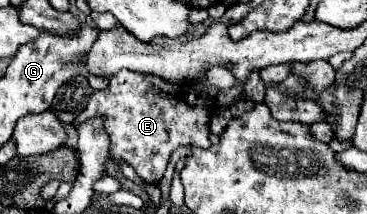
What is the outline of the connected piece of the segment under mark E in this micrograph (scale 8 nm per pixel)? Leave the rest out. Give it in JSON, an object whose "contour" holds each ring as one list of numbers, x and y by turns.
{"contour":[[119,71,119,75,113,75,109,89,105,91,95,91,89,99,87,109,73,121,75,127,93,119,101,117,103,119,103,129,109,135,109,157,117,163,123,161,135,169,135,173,145,179,147,183,159,183,165,175,167,163,171,153,177,147,201,147,209,149,209,123,211,123,211,111,213,111,213,99,201,95,195,87,189,83,169,83,165,79,159,79,157,75,143,75,143,73,133,73,133,71]]}

